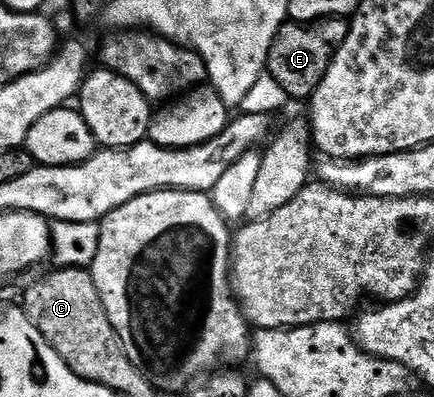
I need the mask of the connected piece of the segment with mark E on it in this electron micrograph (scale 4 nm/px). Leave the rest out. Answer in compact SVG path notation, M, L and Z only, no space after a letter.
M339 17L316 19L312 23L294 21L282 25L272 41L266 63L268 76L277 81L284 91L309 93L318 86L336 50L346 39L348 22Z

